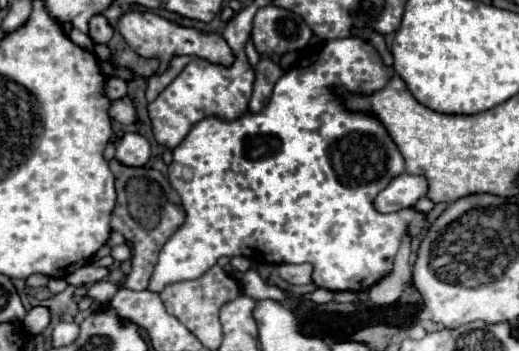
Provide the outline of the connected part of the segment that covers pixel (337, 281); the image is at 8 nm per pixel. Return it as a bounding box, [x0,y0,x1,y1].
[149,39,425,293]

